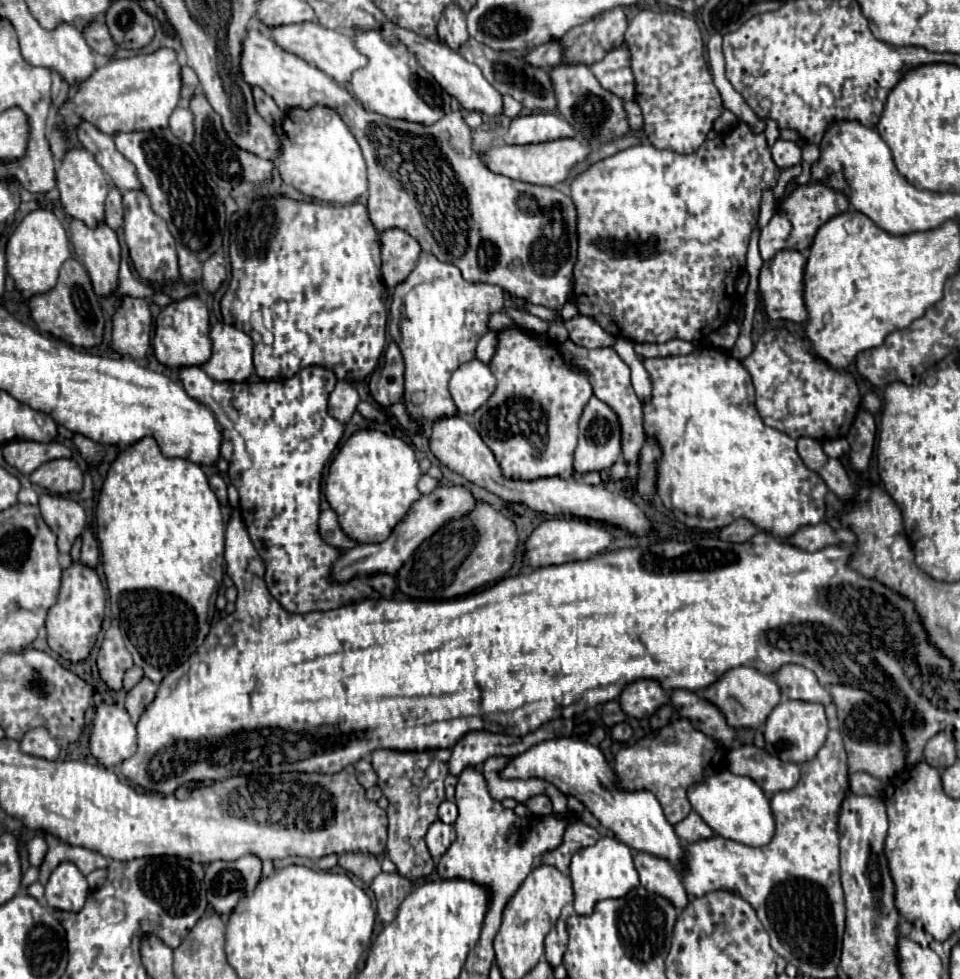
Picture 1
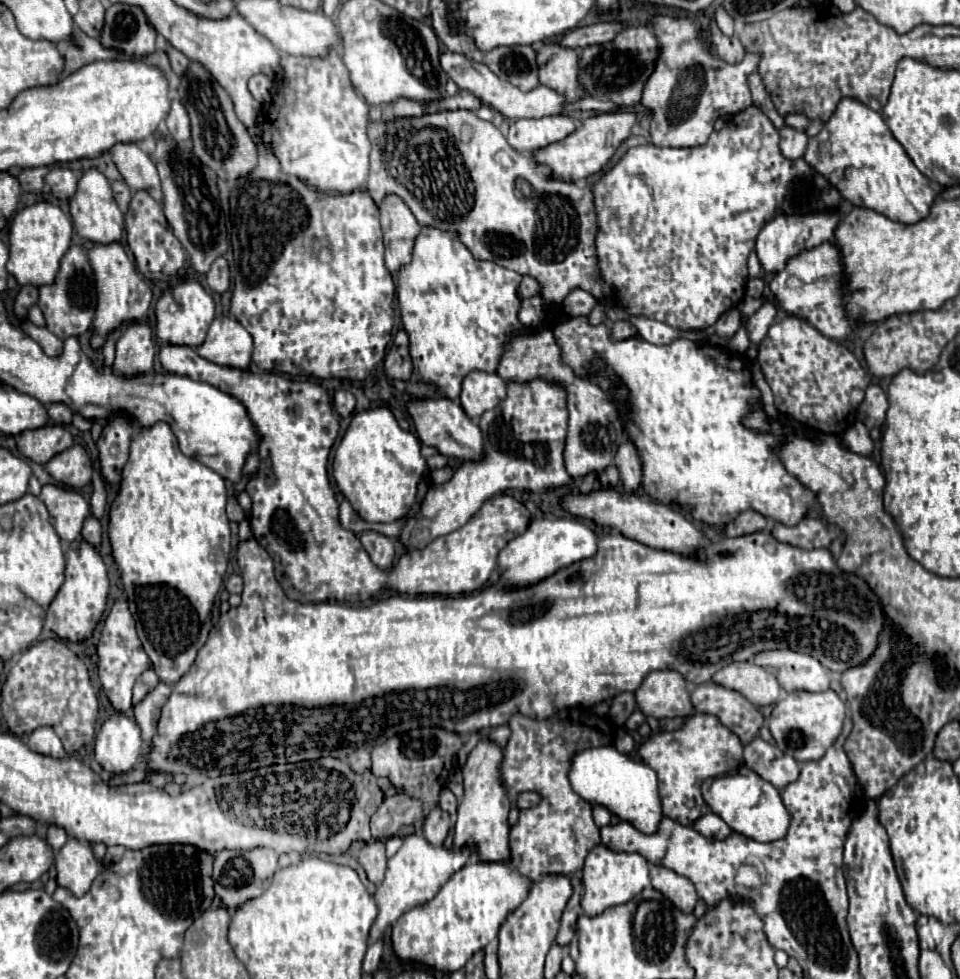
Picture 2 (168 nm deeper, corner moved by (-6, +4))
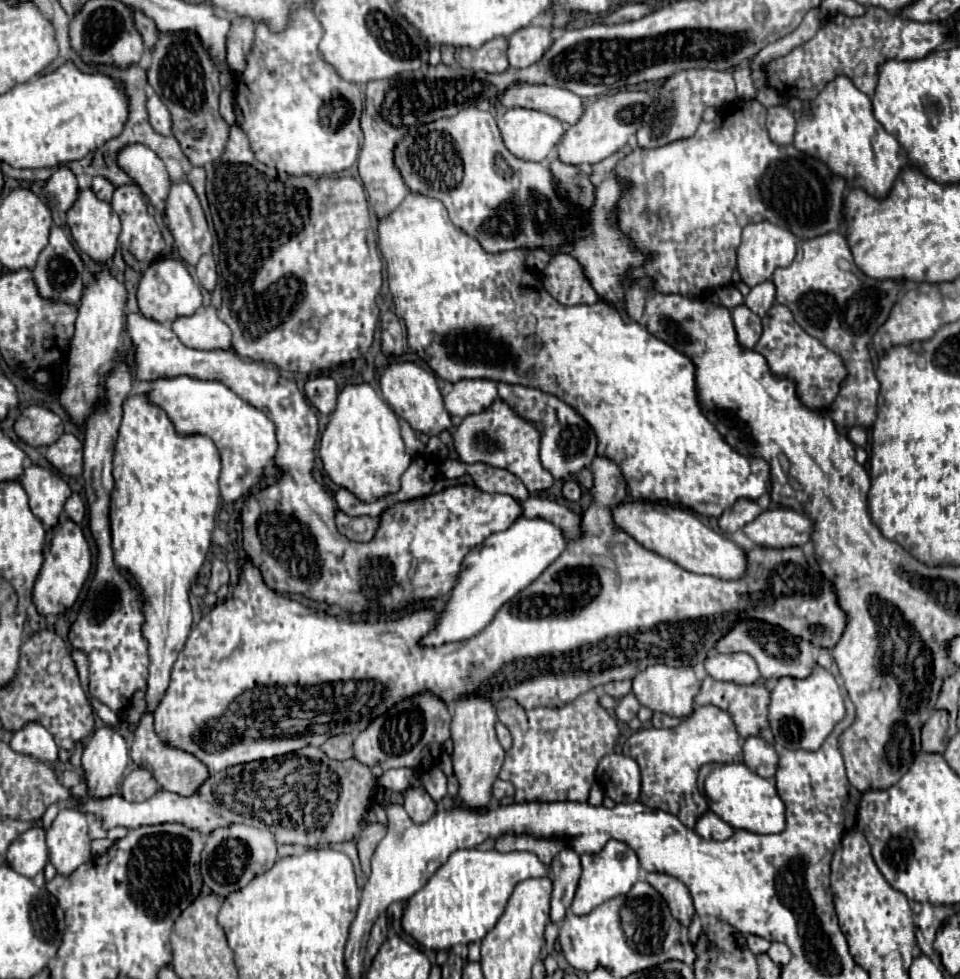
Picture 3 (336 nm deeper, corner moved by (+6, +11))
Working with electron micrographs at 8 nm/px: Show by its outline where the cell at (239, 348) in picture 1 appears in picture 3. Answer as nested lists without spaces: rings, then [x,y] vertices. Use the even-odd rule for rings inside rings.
[[[200,306],[192,316],[180,316],[172,322],[174,334],[184,346],[196,350],[228,350],[232,332],[218,318],[214,306]]]

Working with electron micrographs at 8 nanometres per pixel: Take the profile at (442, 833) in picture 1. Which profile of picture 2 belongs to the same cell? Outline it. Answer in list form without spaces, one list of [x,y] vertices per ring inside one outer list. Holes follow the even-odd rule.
[[[436,807],[428,813],[428,817],[424,821],[424,827],[422,827],[426,841],[434,843],[436,847],[438,847],[438,843],[444,843],[450,829],[452,829],[452,821],[446,815],[446,811],[442,811],[440,807]]]

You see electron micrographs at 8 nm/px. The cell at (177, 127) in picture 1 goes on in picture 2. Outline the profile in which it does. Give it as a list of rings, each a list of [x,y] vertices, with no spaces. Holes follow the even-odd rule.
[[[178,99],[172,101],[172,109],[166,117],[166,125],[168,125],[170,135],[176,141],[190,139],[190,117],[188,117],[188,111],[182,107],[182,103]]]

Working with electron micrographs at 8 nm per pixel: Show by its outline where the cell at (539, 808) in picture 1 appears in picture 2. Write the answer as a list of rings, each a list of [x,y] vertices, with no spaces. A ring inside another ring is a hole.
[[[522,793],[520,797],[518,797],[518,807],[520,809],[530,809],[530,807],[534,807],[534,805],[538,805],[542,801],[542,797],[538,795],[538,793]]]

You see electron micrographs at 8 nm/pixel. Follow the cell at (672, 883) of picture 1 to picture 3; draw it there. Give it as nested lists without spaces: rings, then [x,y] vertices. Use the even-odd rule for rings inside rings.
[[[646,874],[646,882],[650,882],[668,902],[672,916],[682,924],[682,926],[690,926],[692,918],[694,918],[694,906],[692,906],[692,896],[688,892],[688,888],[674,876],[668,874]]]

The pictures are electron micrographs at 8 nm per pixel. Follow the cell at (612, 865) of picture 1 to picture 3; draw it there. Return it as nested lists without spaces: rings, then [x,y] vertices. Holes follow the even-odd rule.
[[[610,840],[602,852],[598,854],[582,854],[582,876],[580,876],[580,884],[576,888],[576,896],[572,902],[572,912],[578,916],[590,914],[596,906],[600,906],[602,902],[616,898],[616,896],[624,896],[626,892],[630,892],[632,884],[638,882],[640,878],[640,864],[636,858],[636,852],[632,848],[628,848],[626,844],[622,844],[620,840]]]

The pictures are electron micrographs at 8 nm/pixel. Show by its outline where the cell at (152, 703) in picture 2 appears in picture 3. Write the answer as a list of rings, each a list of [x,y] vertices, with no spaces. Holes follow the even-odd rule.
[[[148,712],[144,714],[144,718],[140,720],[134,732],[134,744],[130,748],[130,758],[134,760],[136,766],[150,770],[162,790],[168,790],[180,796],[192,796],[210,776],[210,770],[206,768],[206,764],[202,764],[196,756],[190,756],[190,752],[182,752],[180,748],[170,748],[170,744],[158,738],[158,734],[154,732],[152,716]]]

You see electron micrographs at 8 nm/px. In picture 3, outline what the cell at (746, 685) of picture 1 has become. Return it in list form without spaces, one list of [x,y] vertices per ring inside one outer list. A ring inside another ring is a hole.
[[[746,652],[734,654],[714,654],[704,660],[706,672],[714,680],[726,680],[734,684],[756,684],[760,682],[760,670],[752,656]]]

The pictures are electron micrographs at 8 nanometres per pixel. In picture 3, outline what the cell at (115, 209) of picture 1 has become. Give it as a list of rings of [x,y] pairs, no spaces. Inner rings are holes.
[[[96,176],[96,178],[92,180],[92,192],[94,192],[100,200],[110,202],[110,198],[112,198],[112,194],[114,194],[114,186],[112,186],[106,178]]]

